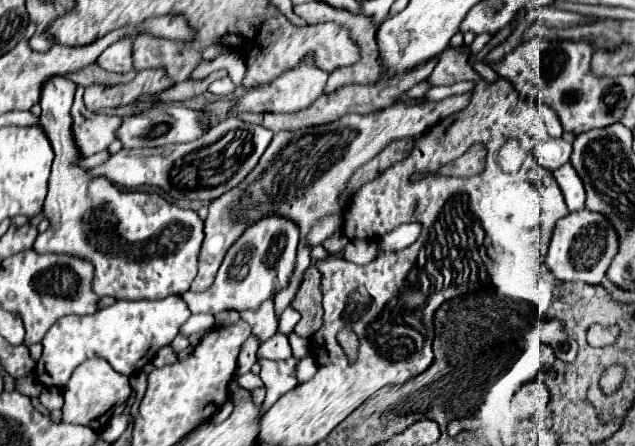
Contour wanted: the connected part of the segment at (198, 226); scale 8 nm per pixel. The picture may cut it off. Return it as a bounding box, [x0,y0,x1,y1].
[33,79,203,299]

